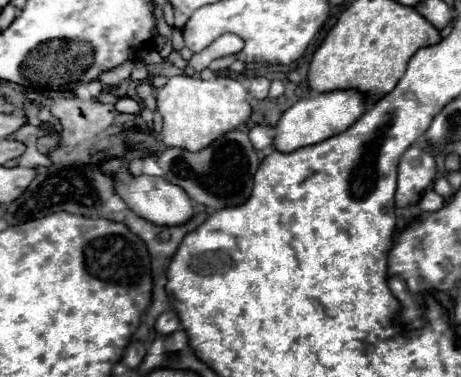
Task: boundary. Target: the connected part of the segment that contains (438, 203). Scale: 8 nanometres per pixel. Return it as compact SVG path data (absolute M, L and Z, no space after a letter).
M425 190L423 196L421 196L421 200L419 200L415 206L417 206L419 210L435 212L435 210L439 210L439 208L443 206L443 202L445 202L445 198L439 196L435 190Z

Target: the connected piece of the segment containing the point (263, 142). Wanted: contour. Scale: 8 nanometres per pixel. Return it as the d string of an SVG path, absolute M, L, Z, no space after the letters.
M253 126L249 130L249 140L253 142L253 146L257 150L265 150L265 148L269 148L273 144L273 138L271 138L271 134L269 134L269 130L265 126Z

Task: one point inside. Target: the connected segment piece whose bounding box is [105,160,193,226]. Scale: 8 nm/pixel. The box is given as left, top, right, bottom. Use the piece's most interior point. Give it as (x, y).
(151, 197)

